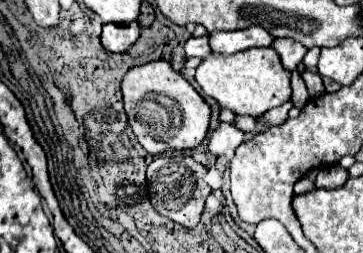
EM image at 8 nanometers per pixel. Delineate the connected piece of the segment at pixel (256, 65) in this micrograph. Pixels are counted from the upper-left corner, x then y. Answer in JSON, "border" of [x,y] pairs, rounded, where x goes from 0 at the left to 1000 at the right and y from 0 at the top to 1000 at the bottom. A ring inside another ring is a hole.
{"border":[[[700,186],[639,217],[573,217],[540,273],[540,320],[556,360],[590,383],[606,423],[634,439],[683,439],[689,462],[711,462],[749,423],[766,423],[799,391],[799,289],[777,265],[766,209],[749,186]]]}

